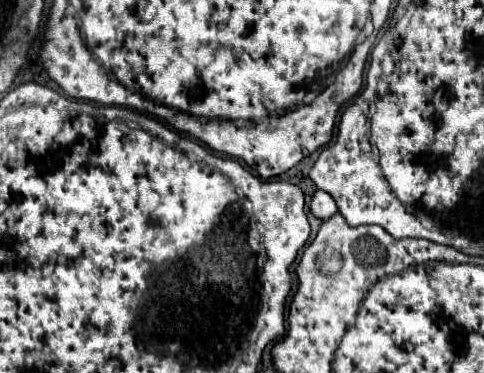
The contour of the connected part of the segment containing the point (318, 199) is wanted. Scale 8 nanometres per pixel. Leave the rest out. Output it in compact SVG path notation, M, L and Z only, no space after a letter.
M315 191L313 195L313 201L311 201L311 213L321 219L321 221L327 221L331 219L335 213L337 213L337 203L333 201L333 197L325 191Z

